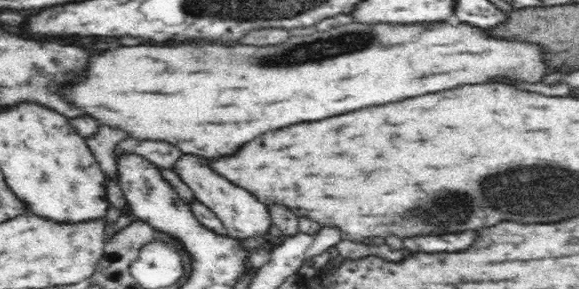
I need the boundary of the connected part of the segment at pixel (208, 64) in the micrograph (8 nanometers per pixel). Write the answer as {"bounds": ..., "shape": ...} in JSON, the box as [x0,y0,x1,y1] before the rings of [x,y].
{"bounds":[73,22,553,158],"shape":[[[352,22],[343,26],[336,26],[327,32],[317,31],[311,36],[295,36],[287,44],[281,46],[269,46],[269,48],[253,48],[253,46],[217,46],[217,44],[181,44],[181,46],[129,46],[129,48],[119,48],[119,50],[109,50],[109,54],[103,54],[93,62],[93,74],[89,74],[89,82],[73,94],[85,110],[93,118],[99,118],[101,124],[115,126],[127,130],[131,136],[139,140],[167,140],[175,146],[179,146],[185,154],[201,154],[205,158],[227,158],[235,156],[247,142],[259,138],[261,134],[277,128],[285,128],[289,124],[299,124],[299,122],[315,122],[339,114],[347,114],[353,110],[369,108],[369,106],[383,106],[391,102],[401,102],[407,98],[431,94],[431,92],[441,92],[441,90],[451,90],[459,88],[465,84],[487,84],[487,82],[525,82],[525,84],[537,84],[543,82],[547,76],[553,74],[551,62],[547,60],[547,48],[541,44],[531,44],[531,42],[517,42],[517,40],[507,40],[507,38],[495,38],[487,30],[479,26],[471,26],[467,22],[459,24],[439,24],[439,22],[429,22],[429,24],[387,24],[387,22],[361,23]]]}

